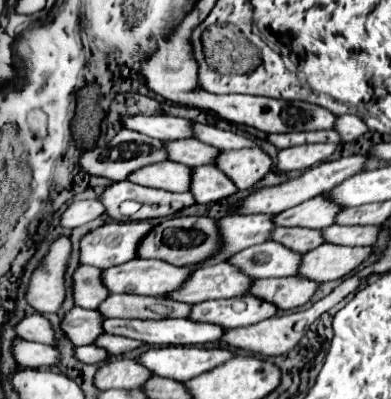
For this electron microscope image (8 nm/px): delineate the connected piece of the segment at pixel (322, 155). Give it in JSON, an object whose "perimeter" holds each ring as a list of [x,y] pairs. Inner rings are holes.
{"perimeter":[[[318,142],[318,144],[302,144],[302,146],[290,146],[284,150],[278,150],[278,168],[282,172],[290,170],[308,170],[310,166],[320,164],[336,150],[336,144],[332,142]]]}

